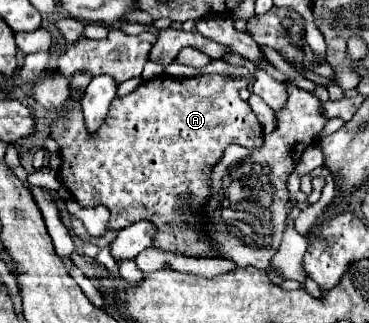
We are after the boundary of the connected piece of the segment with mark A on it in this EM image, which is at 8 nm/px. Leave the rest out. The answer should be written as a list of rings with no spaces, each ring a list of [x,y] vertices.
[[[75,72],[73,80],[69,82],[69,90],[77,96],[69,98],[65,112],[61,112],[59,120],[51,124],[51,138],[59,144],[61,158],[61,166],[57,170],[59,182],[71,192],[71,196],[75,196],[79,206],[109,208],[111,218],[107,222],[107,230],[123,230],[139,220],[149,220],[155,224],[157,230],[157,234],[153,236],[155,248],[185,256],[215,258],[217,254],[211,250],[213,240],[203,234],[193,234],[199,226],[199,218],[195,216],[201,212],[201,208],[209,202],[213,194],[209,188],[209,170],[215,168],[217,160],[221,160],[225,148],[229,144],[261,148],[263,144],[263,128],[255,112],[239,96],[239,90],[247,86],[247,80],[233,80],[219,74],[197,74],[191,78],[177,80],[169,74],[161,74],[153,80],[141,82],[127,96],[115,98],[109,108],[109,114],[105,116],[105,122],[97,132],[93,132],[93,136],[89,136],[89,130],[85,128],[81,112],[81,94],[85,92],[89,82],[89,72]]]

